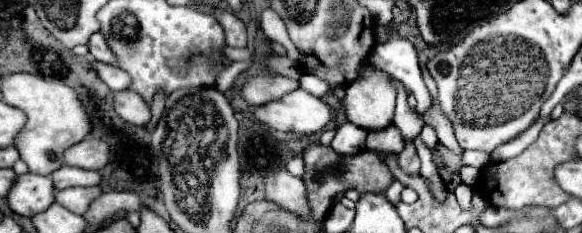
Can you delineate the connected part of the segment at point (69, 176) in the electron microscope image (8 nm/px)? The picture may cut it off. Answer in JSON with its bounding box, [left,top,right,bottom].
[50,166,102,190]

